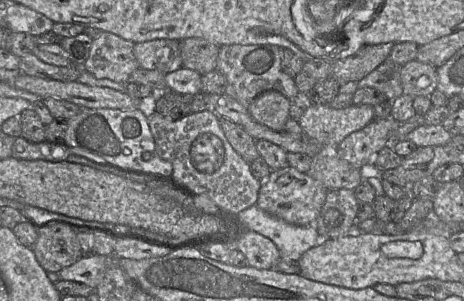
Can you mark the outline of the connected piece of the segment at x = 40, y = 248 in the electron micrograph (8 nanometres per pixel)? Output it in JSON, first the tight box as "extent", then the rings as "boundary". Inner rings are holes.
{"extent":[31,221,83,273],"boundary":[[[61,221],[39,227],[38,238],[31,248],[46,272],[58,273],[83,256],[77,242],[77,226]]]}

